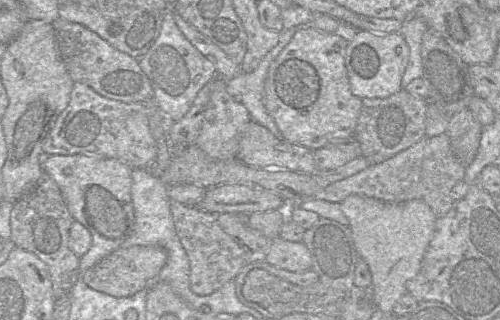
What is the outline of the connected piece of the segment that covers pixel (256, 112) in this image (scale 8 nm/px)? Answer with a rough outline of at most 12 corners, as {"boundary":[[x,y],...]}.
{"boundary":[[282,30],[278,44],[252,72],[226,80],[228,94],[251,120],[284,138],[264,104],[266,75],[295,33]]}

